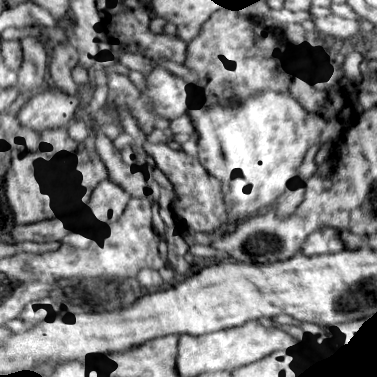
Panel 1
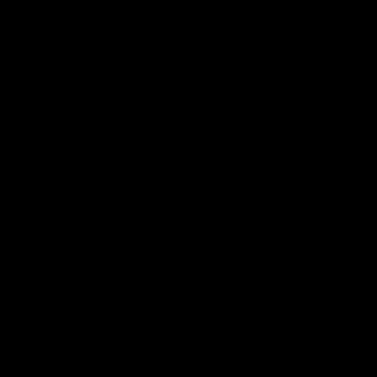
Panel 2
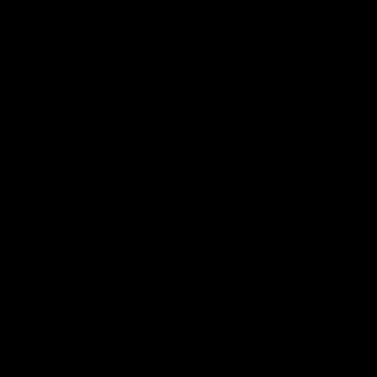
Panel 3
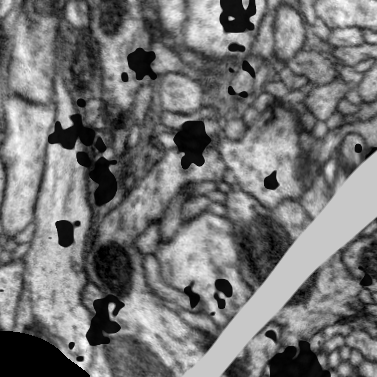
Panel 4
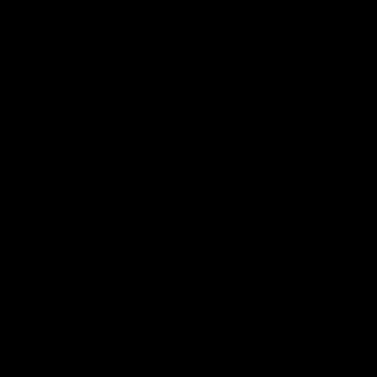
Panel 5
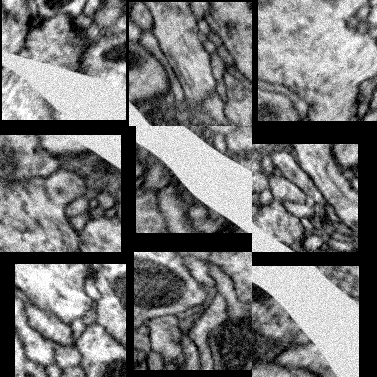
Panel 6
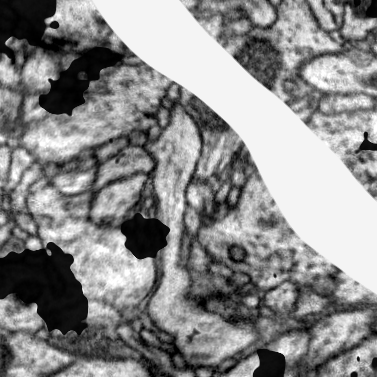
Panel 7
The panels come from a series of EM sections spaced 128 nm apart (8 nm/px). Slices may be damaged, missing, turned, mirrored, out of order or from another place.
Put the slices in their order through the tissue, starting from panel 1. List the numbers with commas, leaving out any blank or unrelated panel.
1, 4, 7, 6

